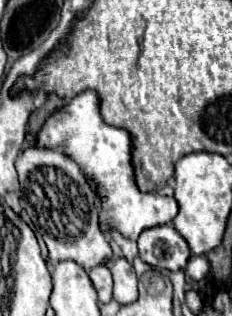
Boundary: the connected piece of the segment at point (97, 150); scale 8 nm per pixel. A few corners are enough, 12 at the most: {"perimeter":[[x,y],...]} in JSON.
{"perimeter":[[84,90],[54,110],[38,148],[80,166],[102,232],[136,240],[178,214],[140,192],[132,136],[106,124]]}

